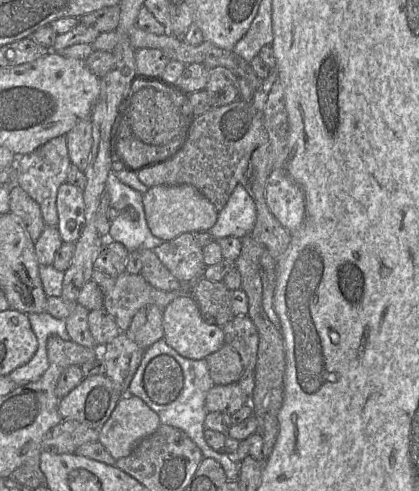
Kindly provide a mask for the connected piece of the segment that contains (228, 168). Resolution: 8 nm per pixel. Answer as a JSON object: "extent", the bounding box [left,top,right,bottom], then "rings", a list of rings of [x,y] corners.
{"extent":[137,99,291,263],"rings":[[[239,99],[227,105],[213,106],[209,111],[192,118],[186,140],[181,148],[172,157],[163,162],[148,165],[137,175],[140,182],[148,188],[158,185],[192,185],[215,206],[218,212],[224,208],[236,185],[241,184],[256,205],[257,218],[250,235],[262,244],[278,263],[287,251],[291,232],[279,223],[266,203],[265,185],[271,173],[269,147],[270,139],[263,126],[261,111],[255,109],[251,101]]]}

